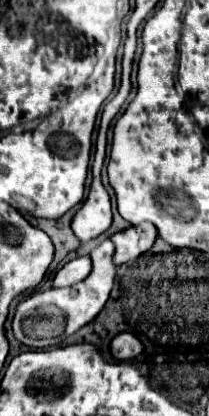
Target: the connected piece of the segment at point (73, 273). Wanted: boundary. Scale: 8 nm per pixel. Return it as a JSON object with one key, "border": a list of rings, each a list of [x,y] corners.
{"border":[[[88,255],[72,259],[70,263],[66,263],[54,277],[54,287],[72,287],[80,281],[84,281],[88,277],[88,273],[92,271],[92,261]]]}

